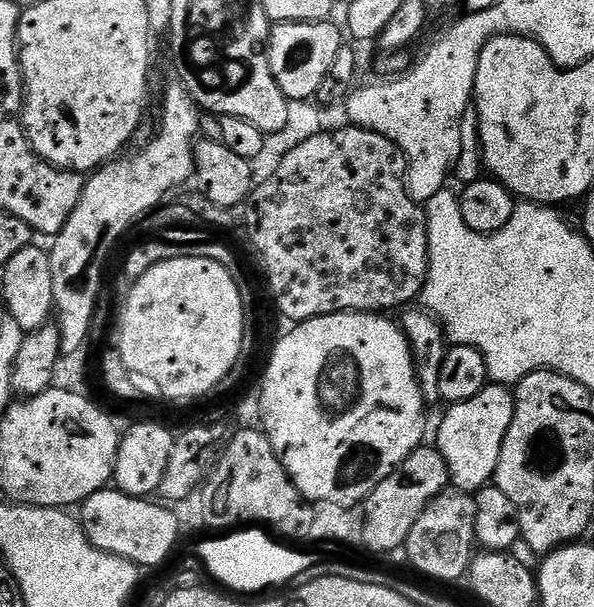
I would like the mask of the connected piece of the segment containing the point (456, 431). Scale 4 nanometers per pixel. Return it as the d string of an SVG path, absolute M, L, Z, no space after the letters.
M490 384L479 392L479 396L471 396L471 400L452 403L449 410L441 418L441 427L437 430L435 445L449 469L449 480L452 489L462 490L465 494L476 495L477 491L490 485L497 477L499 452L503 452L503 440L507 436L507 428L511 428L511 420L515 412L515 394L508 386Z

